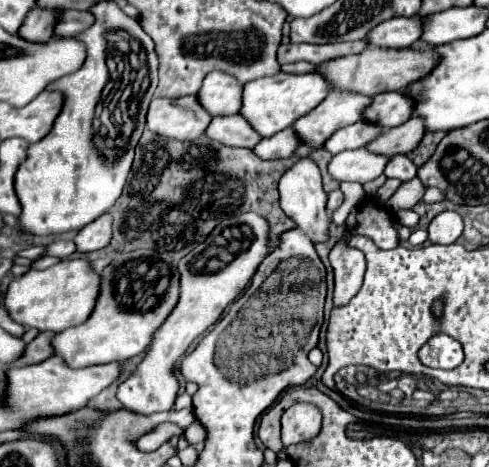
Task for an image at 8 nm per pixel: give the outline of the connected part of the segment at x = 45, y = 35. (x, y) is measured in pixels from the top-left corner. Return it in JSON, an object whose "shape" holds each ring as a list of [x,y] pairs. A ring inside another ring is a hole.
{"shape":[[[36,6],[28,12],[24,24],[20,26],[18,34],[30,42],[48,42],[54,34],[54,20],[60,18],[62,10],[50,10]]]}

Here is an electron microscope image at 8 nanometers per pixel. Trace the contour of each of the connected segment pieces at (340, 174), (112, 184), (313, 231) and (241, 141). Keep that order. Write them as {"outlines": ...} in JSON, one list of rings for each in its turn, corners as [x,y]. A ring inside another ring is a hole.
{"outlines":[[[[366,148],[360,150],[348,150],[340,152],[332,158],[328,170],[336,180],[350,180],[350,182],[368,182],[378,178],[384,172],[386,162],[390,162],[392,156],[374,154]]],[[[100,2],[92,6],[90,12],[96,16],[96,24],[76,36],[86,44],[88,52],[86,62],[74,74],[64,76],[56,84],[48,86],[48,90],[64,92],[66,96],[64,110],[56,118],[50,134],[46,134],[44,140],[28,146],[28,158],[16,172],[14,188],[22,208],[22,214],[18,214],[18,226],[20,232],[24,234],[48,236],[48,234],[80,230],[82,226],[90,224],[92,220],[108,212],[124,190],[128,172],[133,165],[135,147],[144,130],[146,110],[158,82],[158,58],[154,54],[154,42],[138,24],[138,20],[126,16],[116,2]],[[110,30],[124,30],[134,38],[140,38],[144,50],[148,50],[148,70],[152,70],[152,86],[148,88],[144,100],[140,102],[136,114],[136,128],[129,138],[128,150],[116,162],[104,162],[104,158],[100,158],[98,150],[92,146],[92,114],[96,102],[100,100],[100,90],[104,90],[104,82],[108,82],[108,68],[104,66],[104,58],[106,58],[106,34]]],[[[302,158],[298,164],[294,164],[290,170],[284,172],[278,190],[280,190],[280,206],[284,214],[290,220],[294,220],[296,228],[302,230],[314,244],[326,242],[330,230],[330,214],[326,212],[328,194],[322,188],[322,176],[318,166],[310,158]]],[[[242,114],[212,118],[206,136],[220,144],[240,148],[254,148],[262,140],[262,136],[256,130],[252,130],[252,126],[242,118]]]]}

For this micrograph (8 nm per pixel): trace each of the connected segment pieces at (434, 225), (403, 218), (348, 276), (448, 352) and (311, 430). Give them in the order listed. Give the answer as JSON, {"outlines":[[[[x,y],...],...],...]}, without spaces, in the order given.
{"outlines":[[[[442,212],[428,226],[428,240],[432,244],[452,244],[460,236],[462,236],[462,218],[456,212]]],[[[400,210],[398,214],[396,214],[396,218],[398,218],[398,222],[400,224],[404,224],[404,226],[416,226],[418,224],[418,220],[420,220],[420,216],[414,212],[414,210]]],[[[346,238],[340,240],[330,252],[330,264],[334,268],[334,296],[336,306],[342,306],[360,290],[366,270],[364,254],[355,248],[344,246]]],[[[438,332],[434,334],[418,352],[420,360],[424,366],[430,366],[430,368],[456,368],[460,366],[460,362],[464,360],[464,354],[462,354],[462,346],[460,342],[456,342],[454,338],[450,338],[448,334],[444,332]]],[[[294,404],[282,416],[282,442],[284,446],[310,442],[322,426],[322,414],[312,404]]]]}

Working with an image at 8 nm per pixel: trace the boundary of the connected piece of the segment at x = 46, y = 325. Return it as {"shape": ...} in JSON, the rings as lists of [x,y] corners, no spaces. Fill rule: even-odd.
{"shape":[[[66,258],[56,266],[30,270],[28,274],[16,278],[6,292],[4,304],[18,324],[38,328],[40,332],[62,332],[88,320],[88,314],[92,314],[92,306],[96,304],[96,294],[100,294],[100,274],[94,272],[92,264],[88,260]]]}

